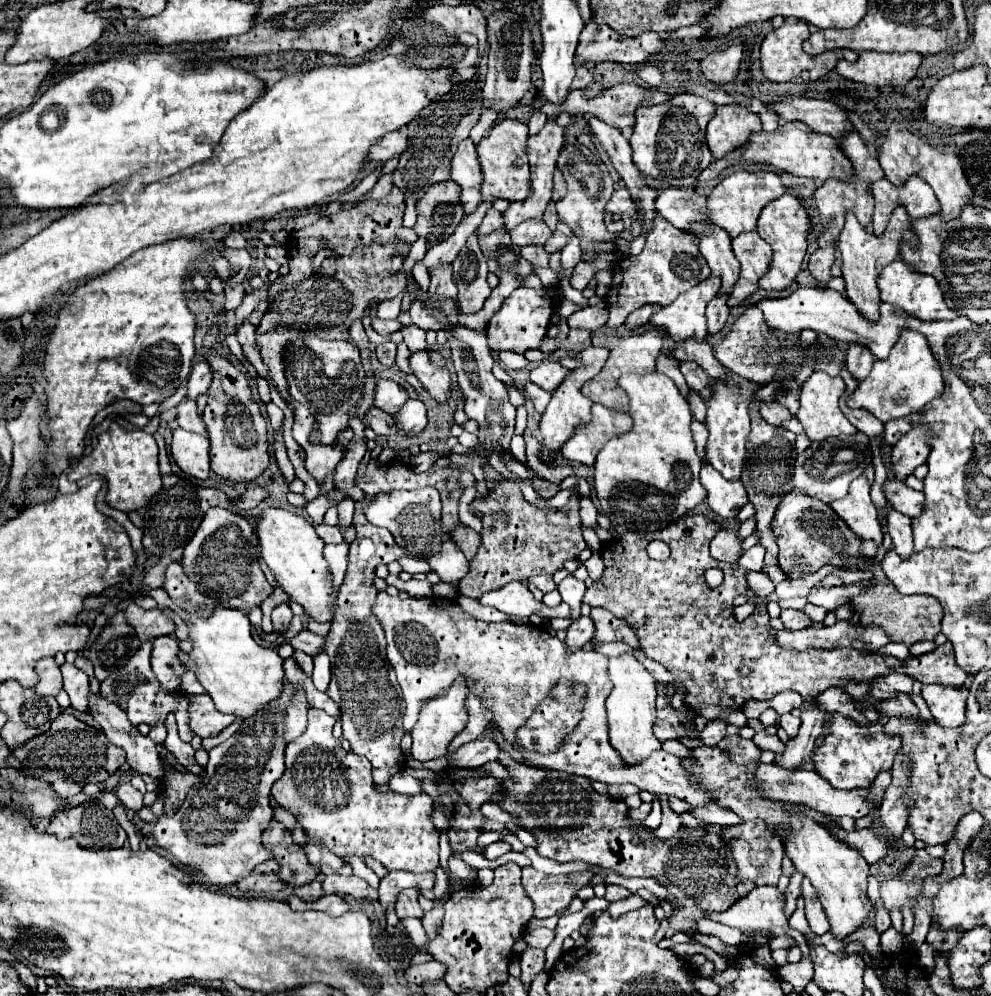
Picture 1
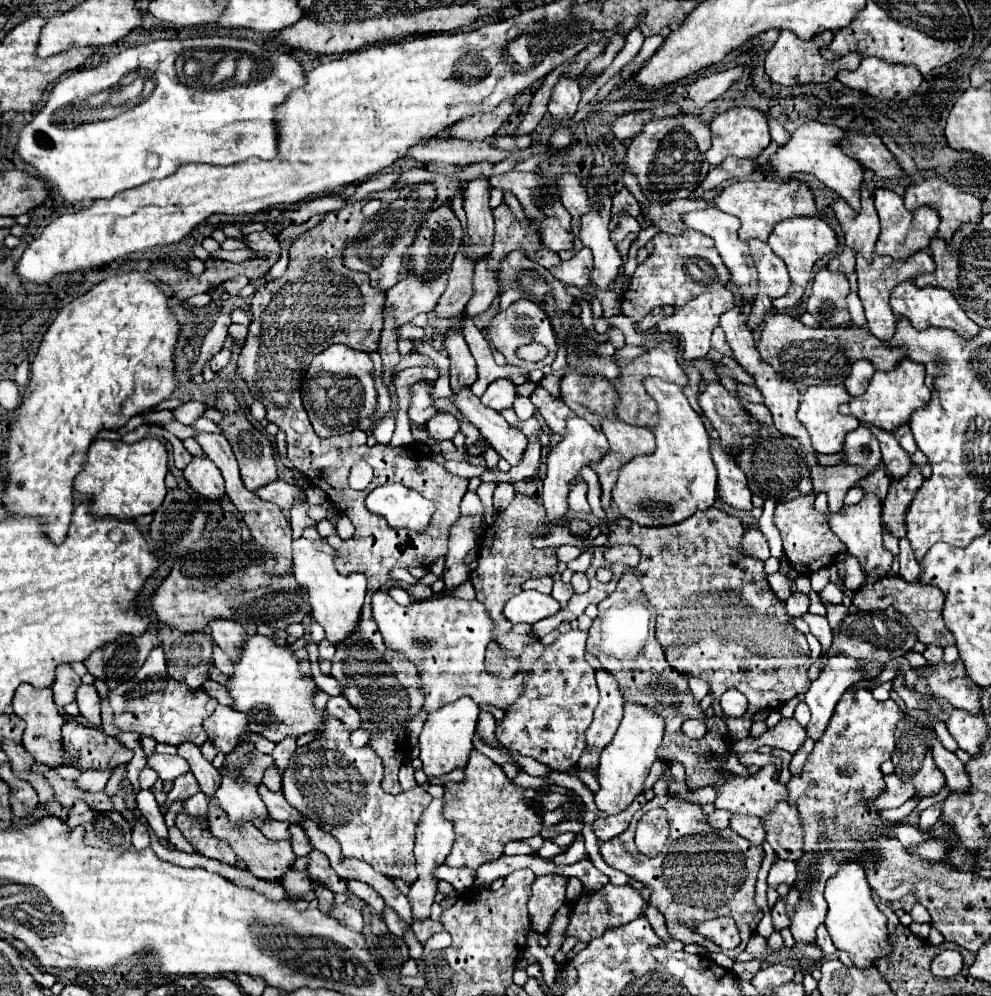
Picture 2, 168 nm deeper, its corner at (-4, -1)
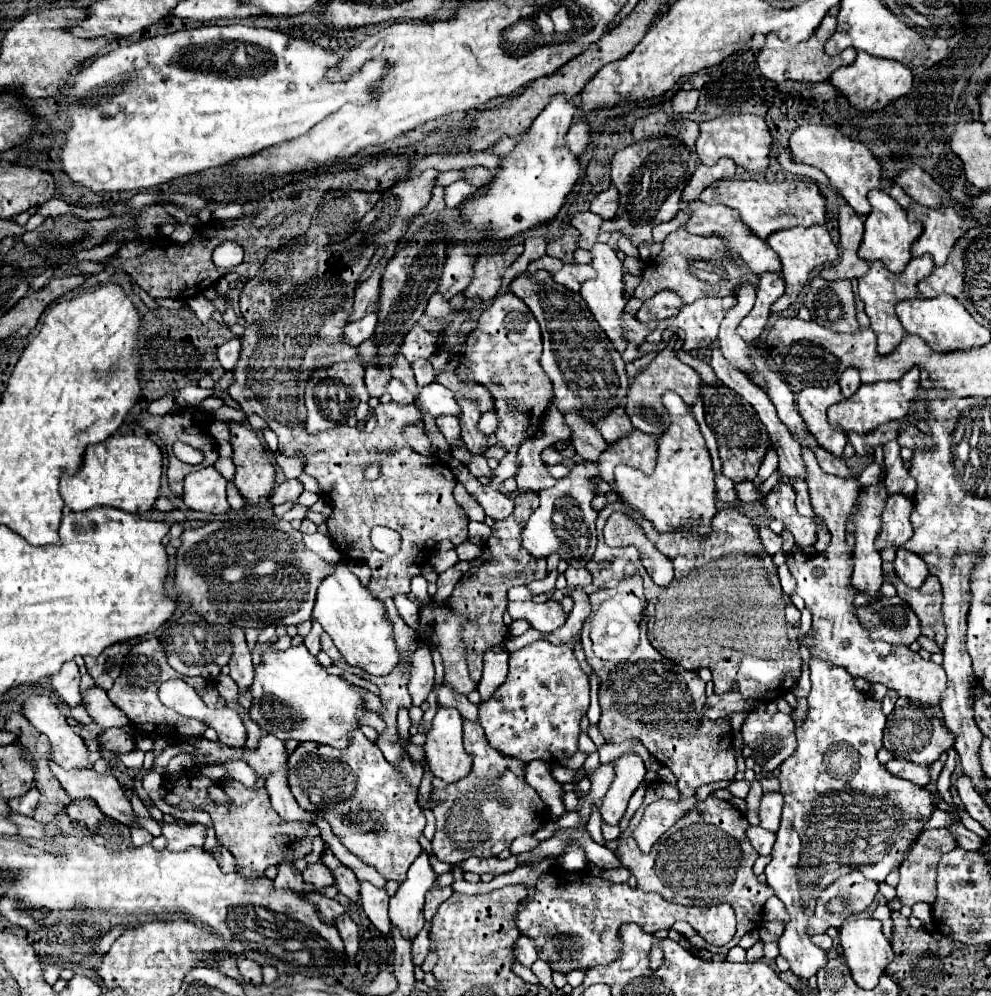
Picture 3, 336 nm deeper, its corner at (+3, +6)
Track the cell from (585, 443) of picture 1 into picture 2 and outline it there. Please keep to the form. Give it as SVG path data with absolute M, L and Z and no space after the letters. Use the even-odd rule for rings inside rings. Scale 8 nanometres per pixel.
M604 419L602 421L602 431L608 437L610 443L610 453L606 453L600 461L590 463L590 467L598 473L602 489L602 505L608 507L612 503L610 491L612 485L616 483L616 471L622 463L630 461L634 455L642 453L652 453L654 451L654 435L648 427L636 427L630 423L622 423L620 419Z

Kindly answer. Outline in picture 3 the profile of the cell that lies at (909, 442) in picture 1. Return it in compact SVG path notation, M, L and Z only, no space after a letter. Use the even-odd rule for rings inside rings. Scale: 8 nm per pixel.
M893 494L887 500L887 506L883 510L883 530L877 536L875 544L877 550L885 550L889 546L901 548L909 536L913 534L909 516L913 510L913 500L903 494Z

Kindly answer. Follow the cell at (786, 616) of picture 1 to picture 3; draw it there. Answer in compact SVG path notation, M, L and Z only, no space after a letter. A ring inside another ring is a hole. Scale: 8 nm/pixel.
M813 658L811 666L811 692L809 692L809 712L801 726L797 726L797 748L779 766L779 782L783 794L783 818L777 832L777 842L771 854L771 862L765 868L767 884L775 890L775 896L785 904L791 922L779 938L781 956L789 962L791 972L809 980L815 976L825 962L827 954L811 942L805 930L807 920L813 916L815 898L829 884L829 868L851 868L865 874L875 882L883 882L885 876L899 868L903 854L915 844L919 832L935 812L935 794L927 788L919 788L901 780L885 770L877 760L877 750L883 746L883 728L887 716L881 710L881 702L873 700L869 694L855 690L853 676L845 668L833 666Z

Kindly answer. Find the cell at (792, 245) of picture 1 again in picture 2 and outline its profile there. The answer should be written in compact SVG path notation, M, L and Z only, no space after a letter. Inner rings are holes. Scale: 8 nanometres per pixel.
M796 217L796 219L784 219L780 223L776 223L776 227L772 229L772 235L768 237L768 245L772 247L772 251L776 255L782 257L782 261L786 263L788 267L788 273L790 273L790 289L784 297L780 299L774 299L772 305L774 309L786 309L786 307L792 307L800 301L800 297L804 295L804 289L806 289L806 283L810 281L810 275L812 275L812 267L814 263L836 249L836 235L834 231L820 219L820 217Z

